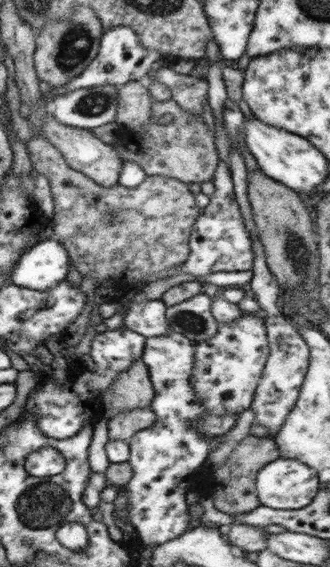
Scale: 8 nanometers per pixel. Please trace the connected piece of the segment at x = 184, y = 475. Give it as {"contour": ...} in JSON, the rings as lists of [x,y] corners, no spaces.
{"contour":[[[171,331],[161,337],[147,338],[143,349],[143,360],[148,367],[149,377],[154,388],[155,398],[151,411],[156,414],[156,421],[147,430],[140,430],[128,442],[130,457],[128,465],[132,468],[133,477],[124,486],[129,500],[130,523],[137,532],[137,542],[145,545],[163,545],[181,538],[195,524],[189,514],[186,494],[195,484],[196,470],[205,463],[210,453],[214,437],[201,433],[199,423],[204,419],[206,409],[201,401],[195,404],[196,391],[191,386],[191,375],[195,365],[195,343],[180,333]]]}

